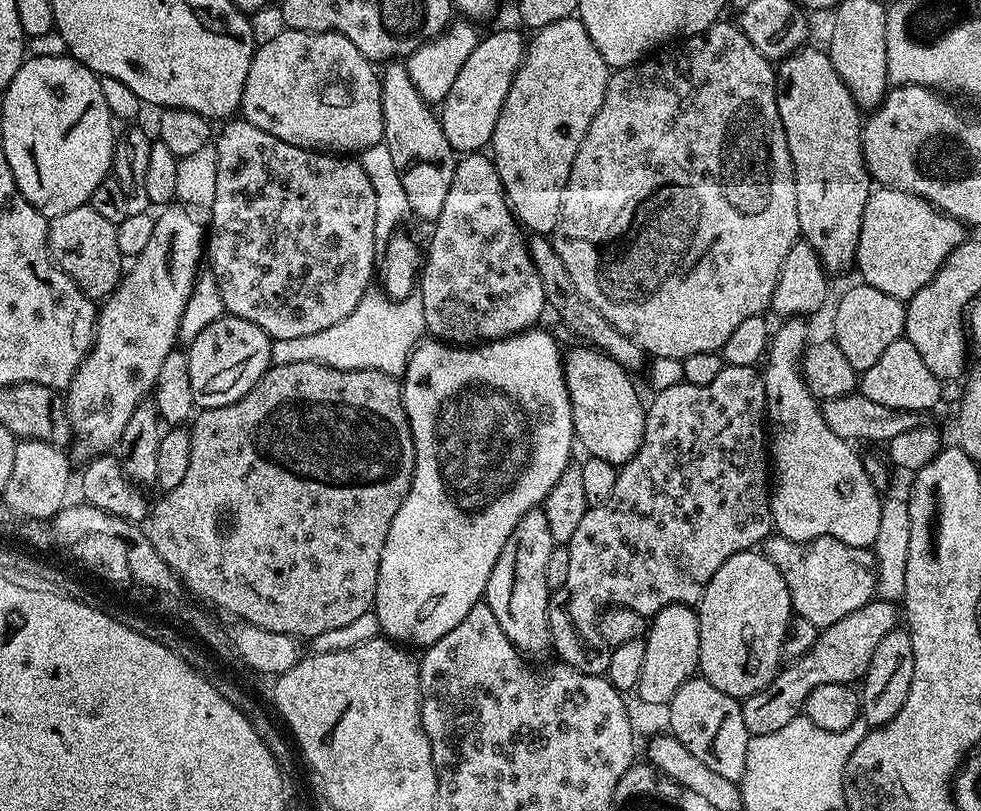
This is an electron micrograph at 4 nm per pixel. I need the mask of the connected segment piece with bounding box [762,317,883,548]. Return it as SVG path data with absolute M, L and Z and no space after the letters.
M789 317L785 319L783 324L777 331L773 331L770 338L769 349L766 353L766 359L762 370L764 377L764 399L765 399L765 411L766 418L770 425L770 431L768 434L768 448L770 451L770 468L772 471L772 485L770 488L769 504L771 506L772 523L775 531L786 538L790 538L791 541L812 541L816 537L832 536L840 542L845 542L846 545L858 546L859 548L873 547L880 527L881 508L883 499L880 490L870 482L869 475L866 474L863 457L853 449L855 448L849 441L839 438L830 430L825 422L824 414L815 396L808 388L808 384L805 383L802 369L802 357L804 355L804 349L808 345L808 330L805 326L806 323L801 317Z

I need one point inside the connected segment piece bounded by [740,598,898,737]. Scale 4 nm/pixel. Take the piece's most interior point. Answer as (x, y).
(841, 654)

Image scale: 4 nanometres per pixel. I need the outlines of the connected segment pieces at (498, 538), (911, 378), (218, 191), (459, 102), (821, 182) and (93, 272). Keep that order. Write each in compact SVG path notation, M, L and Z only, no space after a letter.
M518 332L501 340L489 340L479 346L457 346L446 344L435 338L425 339L416 345L412 357L402 377L404 393L404 409L410 422L410 430L414 438L416 465L414 478L398 514L394 514L394 522L390 522L390 534L386 534L386 546L382 550L382 562L378 570L378 586L376 587L376 602L374 611L380 623L381 633L393 642L404 646L427 646L438 642L442 634L450 634L470 610L481 603L486 582L490 582L490 570L494 570L494 562L498 562L498 554L502 554L502 546L506 546L506 538L514 534L514 526L527 512L543 505L547 495L555 488L562 474L573 463L572 444L574 448L574 422L570 394L564 377L564 361L562 348L556 345L556 340L548 332Z
M903 338L890 342L890 347L878 357L878 362L870 366L870 370L862 373L858 380L860 395L870 398L870 402L879 402L881 406L890 406L893 410L906 410L917 414L925 414L935 404L941 403L941 380L934 378L918 355L918 350L910 341Z
M232 118L221 123L214 143L218 154L218 178L210 205L212 228L210 224L206 256L209 261L212 259L210 272L217 282L223 311L230 316L246 318L246 322L254 322L254 326L262 326L262 330L266 330L266 334L273 340L318 334L334 326L334 322L342 322L342 318L346 318L346 314L350 314L350 310L354 310L354 306L362 302L364 293L369 291L371 285L368 283L374 280L374 273L378 268L378 245L374 234L374 217L378 202L374 198L374 186L370 186L370 178L366 178L366 170L362 170L359 159L329 154L324 150L290 146L290 142L282 142L274 138L274 134L266 134L266 130L258 130L258 126L243 118Z
M512 28L505 32L492 32L488 37L485 35L478 40L438 108L440 125L453 152L479 152L491 145L494 126L498 126L498 114L502 114L506 94L510 94L510 86L524 60L525 51L525 37L520 37Z
M805 46L779 61L776 73L778 114L792 159L803 243L818 254L824 271L844 272L856 263L862 214L874 181L864 163L862 112L827 51Z
M91 203L78 206L66 214L58 214L48 221L48 249L57 266L72 279L93 302L103 301L118 287L122 273L116 269L118 234L116 225L102 218Z

